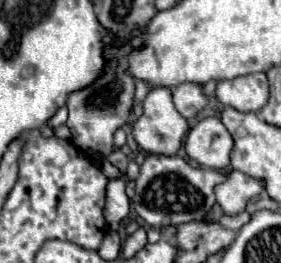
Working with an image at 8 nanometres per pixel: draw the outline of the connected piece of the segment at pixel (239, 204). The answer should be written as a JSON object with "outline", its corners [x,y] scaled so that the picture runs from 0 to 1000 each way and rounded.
{"outline":[[[829,646],[794,700],[765,707],[772,776],[786,783],[786,798],[808,821],[836,821],[836,814],[865,806],[879,768],[915,753],[929,730],[936,730],[929,684],[886,677],[865,654],[843,654],[843,646]]]}

